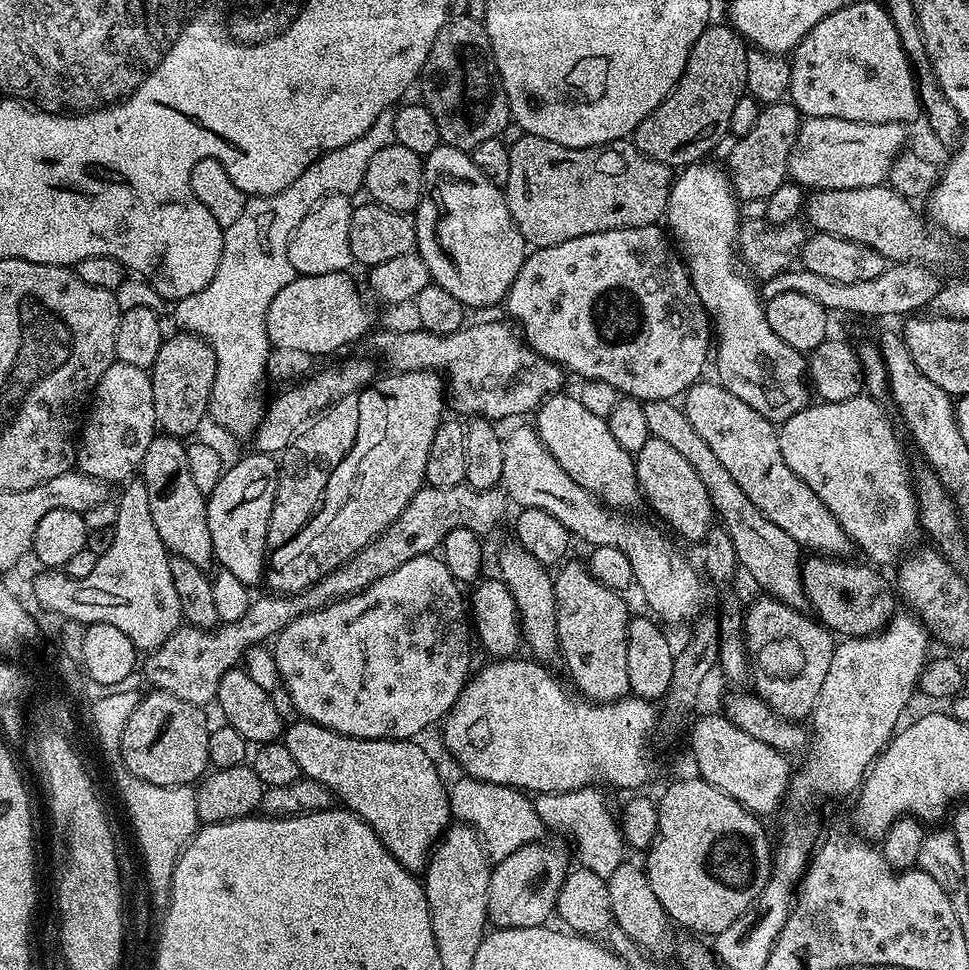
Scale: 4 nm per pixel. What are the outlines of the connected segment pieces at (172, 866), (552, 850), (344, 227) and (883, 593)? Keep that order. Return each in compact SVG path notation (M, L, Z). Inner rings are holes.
M117 767L116 772L116 784L120 787L120 796L124 799L124 808L128 811L128 820L132 823L132 832L136 835L136 840L140 843L140 852L144 855L144 866L145 866L145 874L148 875L146 878L147 886L154 886L156 890L156 897L162 898L165 896L164 890L166 887L172 887L172 875L174 874L174 870L176 869L176 860L180 857L180 853L184 851L184 847L188 845L188 841L192 839L193 836L196 835L198 831L198 821L196 819L196 794L195 791L191 787L181 786L179 788L163 788L162 786L154 786L154 782L146 782L142 778L138 778L134 774L130 774L124 769L124 767Z
M537 842L527 844L492 869L488 891L488 919L496 928L539 928L553 919L556 900L570 865L560 848Z
M328 196L320 201L292 231L288 243L288 257L293 273L302 276L348 272L354 261L350 254L350 218L353 201L346 196Z
M823 554L809 557L802 564L804 586L811 607L816 607L815 615L829 632L840 638L851 638L875 636L887 628L892 617L897 615L898 596L889 577L887 580L880 573L883 571L867 563L855 564L852 558L833 558Z

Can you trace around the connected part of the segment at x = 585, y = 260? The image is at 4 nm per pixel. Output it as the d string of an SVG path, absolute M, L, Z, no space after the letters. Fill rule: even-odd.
M649 226L647 228L606 230L598 234L586 234L582 238L570 238L558 246L535 249L518 270L506 297L508 312L517 320L515 323L522 333L524 343L533 348L538 355L545 356L548 360L553 360L555 364L563 366L569 373L577 372L585 381L601 380L606 382L616 388L620 394L627 394L631 399L641 402L675 401L677 398L683 397L688 389L703 377L700 375L703 374L704 367L707 364L709 367L710 341L713 339L714 332L710 327L710 313L704 309L694 290L685 261L678 255L677 249L670 243L669 237L665 233L664 237L658 229L659 227Z

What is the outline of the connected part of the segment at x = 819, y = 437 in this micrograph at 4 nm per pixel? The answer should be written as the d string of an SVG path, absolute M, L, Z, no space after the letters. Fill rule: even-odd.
M867 394L846 402L816 402L783 421L778 428L786 466L790 466L790 470L794 470L794 474L798 474L798 478L802 478L802 482L806 482L806 486L822 498L853 545L861 548L876 566L895 565L905 555L908 539L918 532L918 497L914 491L914 476L911 471L908 473L908 460L904 457L900 436L891 418L884 413L884 406Z

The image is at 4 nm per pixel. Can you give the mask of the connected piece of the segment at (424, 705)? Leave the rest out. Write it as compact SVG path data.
M429 554L410 558L410 562L402 562L402 566L394 570L394 574L386 574L386 578L378 578L378 582L374 582L358 594L347 596L344 600L333 600L331 604L320 608L317 612L294 618L294 622L290 622L290 626L286 626L279 636L275 637L276 649L272 652L273 658L276 659L276 672L280 675L285 690L288 691L289 702L300 711L297 713L303 719L314 722L318 726L326 726L343 736L367 740L410 740L419 737L419 732L426 731L431 724L439 725L448 711L456 705L460 691L468 683L470 673L473 671L474 636L466 619L466 596L465 593L463 596L460 591L462 591L461 585L450 574L443 559L439 555Z

